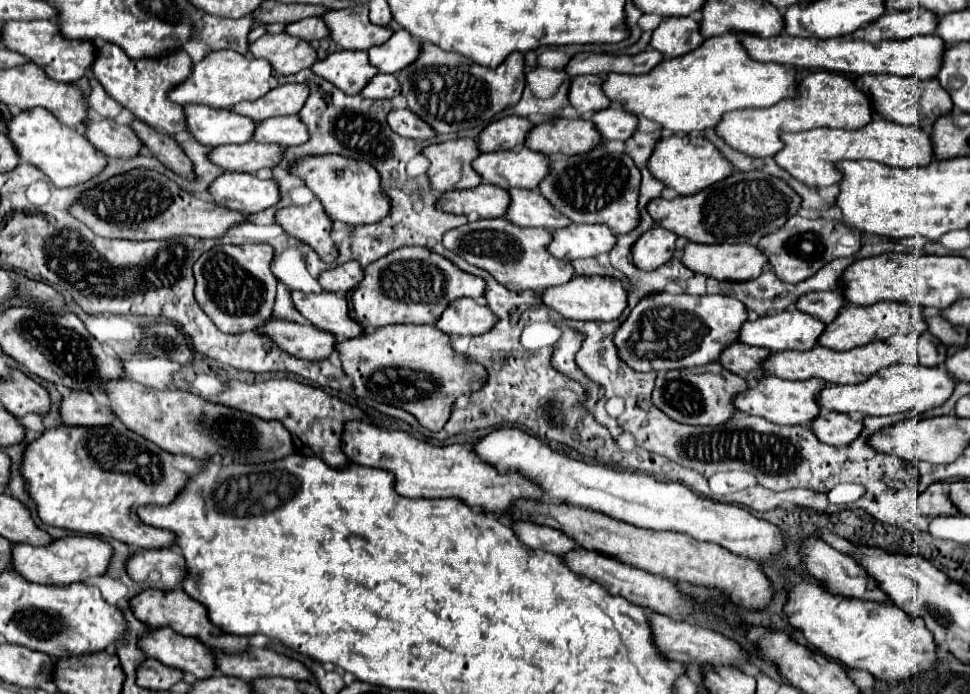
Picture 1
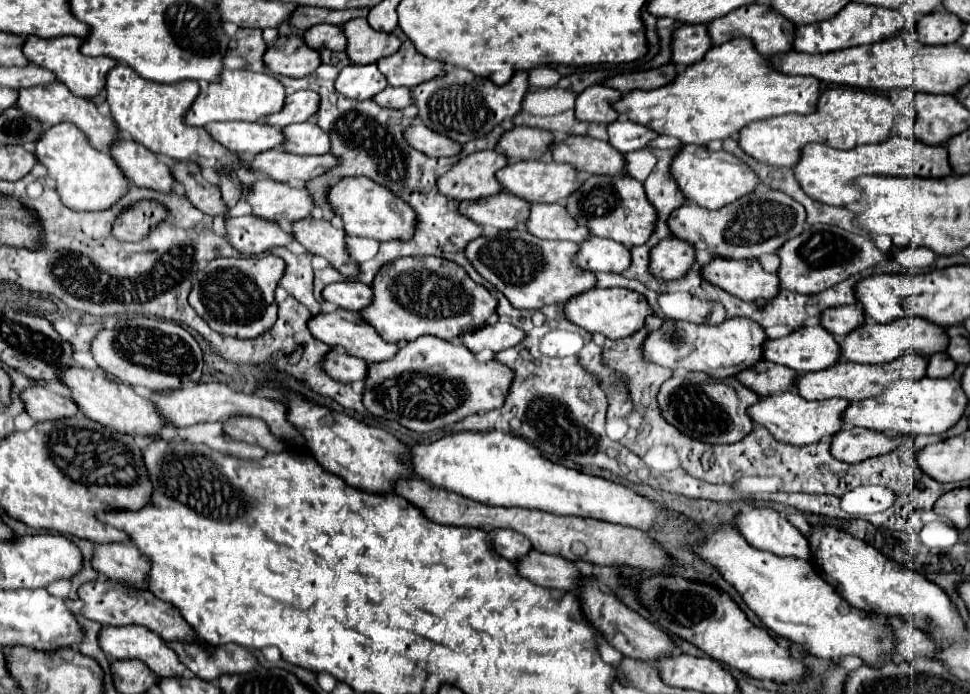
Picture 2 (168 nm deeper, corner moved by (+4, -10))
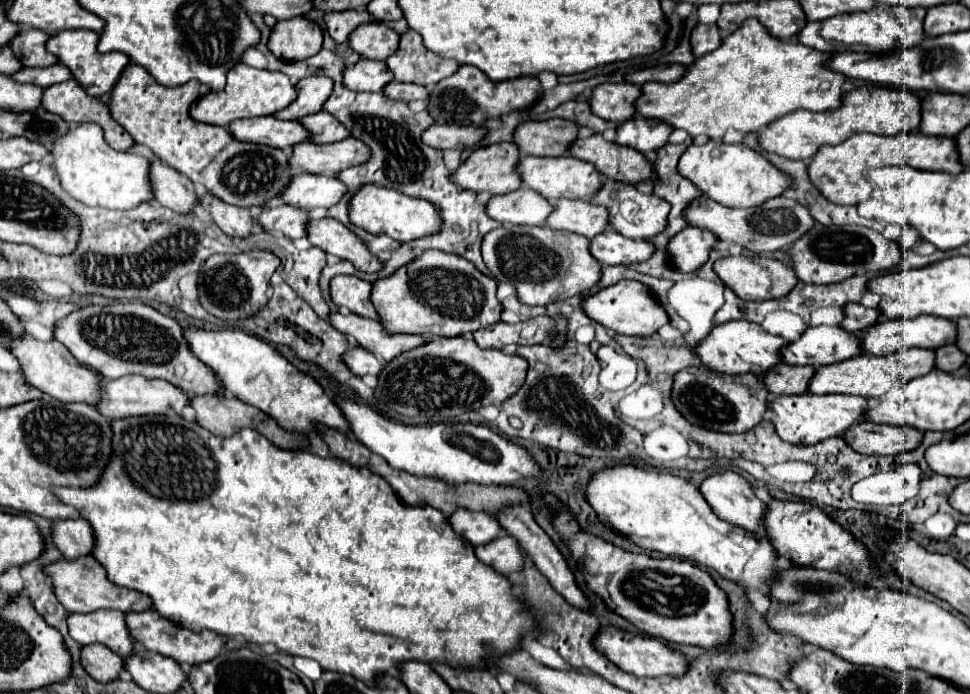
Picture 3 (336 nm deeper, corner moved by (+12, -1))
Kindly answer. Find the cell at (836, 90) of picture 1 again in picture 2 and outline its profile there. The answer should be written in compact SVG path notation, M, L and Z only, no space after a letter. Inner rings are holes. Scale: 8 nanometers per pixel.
M831 87L819 95L817 111L809 115L783 115L763 121L749 123L739 131L739 147L759 163L775 167L793 167L799 161L799 151L807 143L823 143L835 149L853 149L863 143L881 143L894 136L891 127L897 125L899 117L917 119L917 111L905 105L891 105L889 93L876 93L849 87Z

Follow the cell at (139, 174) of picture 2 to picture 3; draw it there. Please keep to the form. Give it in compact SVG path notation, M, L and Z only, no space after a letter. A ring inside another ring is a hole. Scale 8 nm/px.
M157 160L151 162L149 174L151 174L155 200L161 206L171 208L177 214L191 214L195 210L195 206L199 204L199 194L189 178L177 174L177 170L171 170L169 166Z

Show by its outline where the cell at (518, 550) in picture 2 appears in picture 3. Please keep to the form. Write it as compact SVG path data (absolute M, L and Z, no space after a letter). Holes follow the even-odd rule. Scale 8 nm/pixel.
M455 510L455 514L449 516L451 526L455 526L455 532L465 536L467 542L471 542L473 546L479 544L487 544L491 540L495 540L501 532L499 522L483 512L471 512L471 510Z

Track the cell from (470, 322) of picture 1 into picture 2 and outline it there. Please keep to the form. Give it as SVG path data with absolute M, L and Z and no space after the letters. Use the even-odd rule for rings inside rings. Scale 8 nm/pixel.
M497 321L493 325L485 325L479 331L471 331L471 333L463 333L459 337L459 341L469 347L469 351L477 353L483 349L491 349L493 353L509 349L513 345L517 345L523 339L523 331L511 323L503 323Z

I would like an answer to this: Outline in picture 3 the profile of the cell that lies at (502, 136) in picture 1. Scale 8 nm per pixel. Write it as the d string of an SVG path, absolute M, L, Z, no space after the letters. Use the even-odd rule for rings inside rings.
M563 118L525 122L515 130L515 144L523 154L563 156L577 140L579 124Z

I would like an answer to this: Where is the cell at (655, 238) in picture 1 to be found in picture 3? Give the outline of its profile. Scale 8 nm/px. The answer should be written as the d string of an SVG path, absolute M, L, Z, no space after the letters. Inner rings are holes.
M687 228L669 242L669 254L681 272L695 272L707 260L719 238L705 228Z

